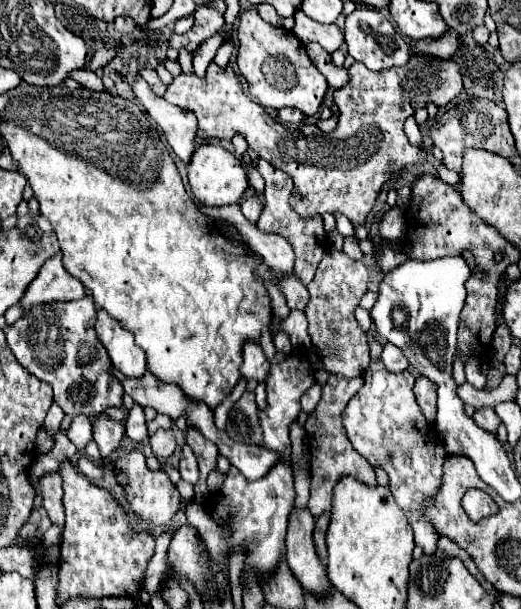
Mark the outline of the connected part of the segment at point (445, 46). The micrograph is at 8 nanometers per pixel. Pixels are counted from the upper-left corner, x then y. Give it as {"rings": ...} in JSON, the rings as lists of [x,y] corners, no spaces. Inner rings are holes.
{"rings":[[[448,29],[442,37],[438,39],[422,39],[418,41],[418,45],[414,47],[414,53],[420,55],[432,55],[432,57],[442,57],[442,59],[450,59],[454,55],[454,51],[460,45],[460,35],[454,29]]]}

